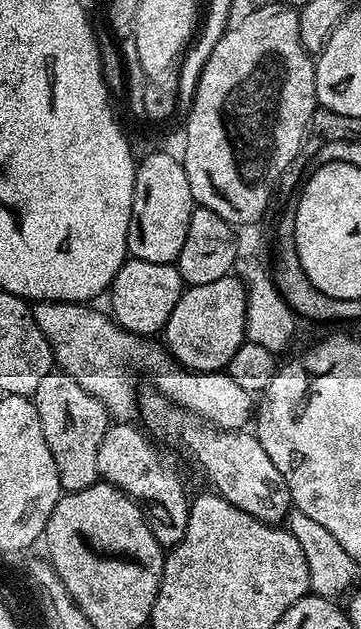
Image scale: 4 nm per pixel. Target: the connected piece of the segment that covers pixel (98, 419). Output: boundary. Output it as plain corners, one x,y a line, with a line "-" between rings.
54,369
36,385
32,396
36,413
40,413
40,426
44,428
44,441
52,449
52,461
56,461
56,473
60,473
63,492
88,489
88,485
99,482
96,469
96,453
100,450
100,440
110,428
112,416
106,406
88,389
80,389
72,377

